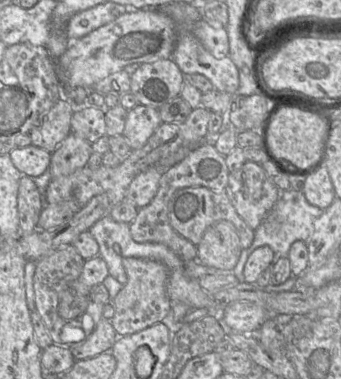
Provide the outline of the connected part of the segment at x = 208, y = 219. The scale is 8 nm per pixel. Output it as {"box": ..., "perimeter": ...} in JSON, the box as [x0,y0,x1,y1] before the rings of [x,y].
{"box":[169,187,255,249],"perimeter":[[[187,187],[176,191],[169,203],[169,220],[173,229],[194,245],[199,244],[210,226],[221,220],[235,226],[243,249],[252,244],[255,235],[255,231],[239,216],[225,191],[214,192],[206,187]]]}

